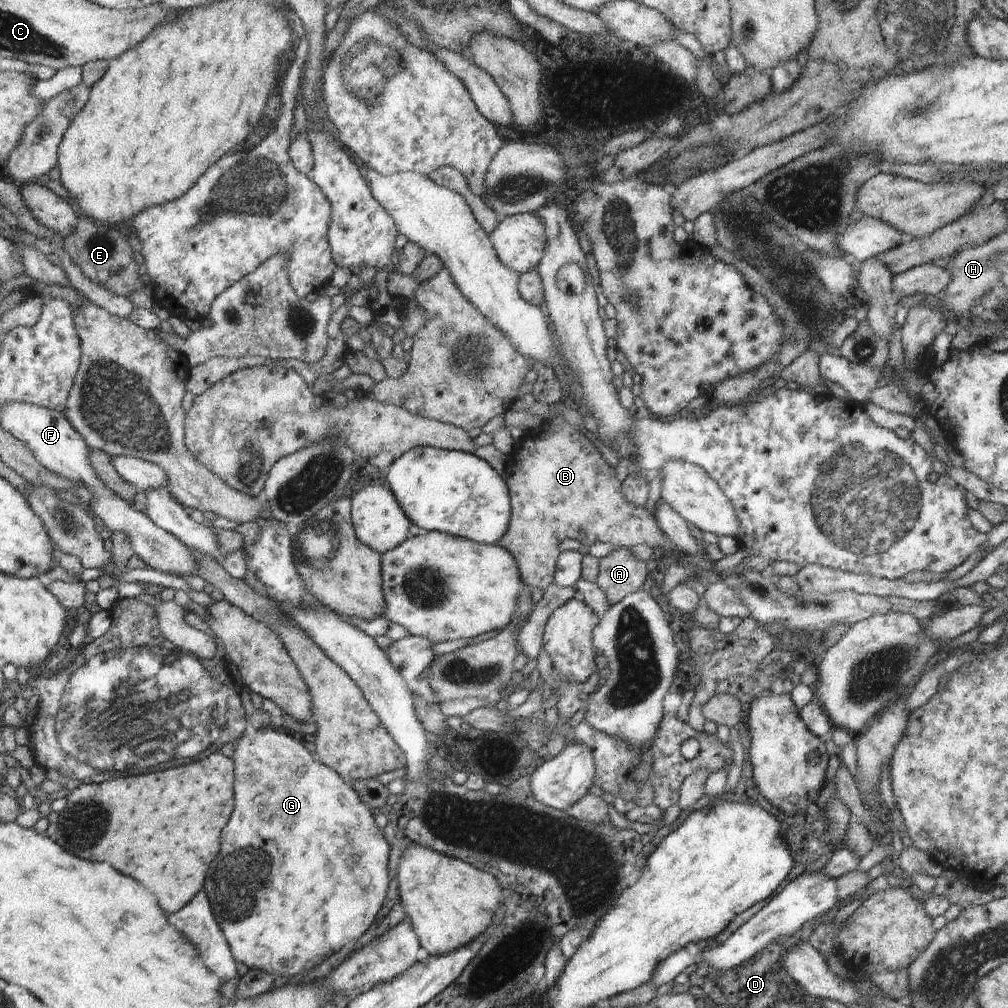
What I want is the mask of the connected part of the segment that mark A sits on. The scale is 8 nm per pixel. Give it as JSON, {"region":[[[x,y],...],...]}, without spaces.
{"region":[[[616,547],[603,559],[599,559],[599,573],[595,583],[612,605],[628,595],[647,589],[646,563],[634,555],[628,547]]]}

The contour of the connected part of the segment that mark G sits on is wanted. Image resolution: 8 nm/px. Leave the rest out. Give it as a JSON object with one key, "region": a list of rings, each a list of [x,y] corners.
{"region":[[[269,727],[257,731],[256,737],[252,740],[247,736],[242,736],[235,743],[234,752],[232,760],[236,782],[233,782],[232,816],[230,816],[230,822],[224,826],[224,832],[220,838],[220,854],[216,856],[216,860],[212,860],[208,868],[204,892],[208,894],[216,922],[220,930],[224,932],[235,960],[246,964],[248,968],[264,970],[276,976],[296,976],[322,964],[330,954],[342,950],[348,942],[358,940],[376,920],[376,914],[382,908],[388,882],[390,882],[388,874],[390,845],[385,841],[383,832],[376,826],[371,810],[356,794],[352,786],[344,782],[335,770],[328,768],[324,763],[314,762],[313,753],[310,753],[304,745],[290,735],[290,731]]]}

